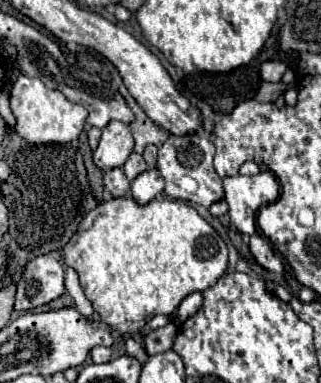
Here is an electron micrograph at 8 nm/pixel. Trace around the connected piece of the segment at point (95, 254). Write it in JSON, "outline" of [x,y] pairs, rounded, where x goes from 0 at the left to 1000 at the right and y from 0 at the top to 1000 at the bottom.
{"outline":[[[389,514],[327,525],[265,561],[240,619],[196,650],[196,681],[246,713],[296,817],[371,869],[414,875],[470,828],[545,817],[583,770],[670,744],[707,708],[713,655],[595,535],[514,520],[439,540]]]}

